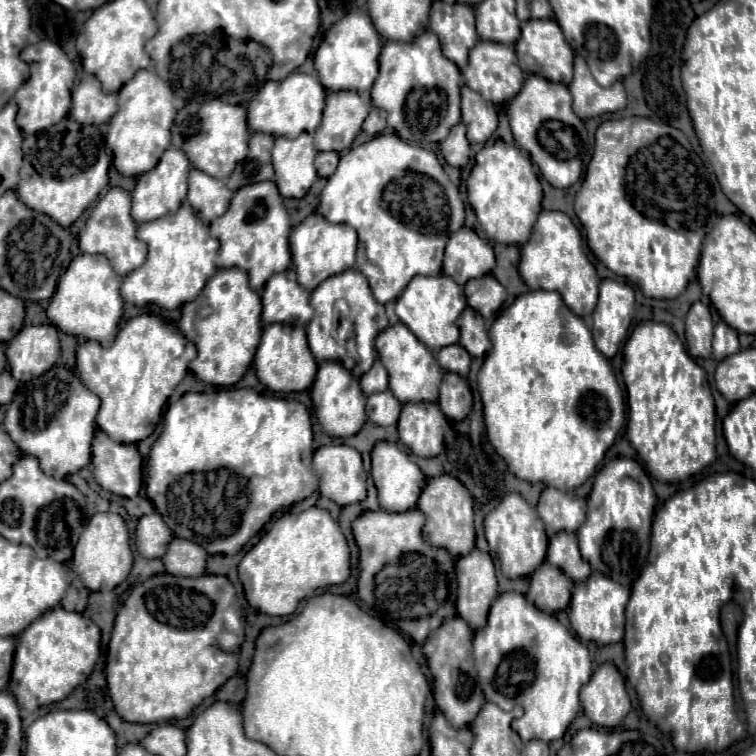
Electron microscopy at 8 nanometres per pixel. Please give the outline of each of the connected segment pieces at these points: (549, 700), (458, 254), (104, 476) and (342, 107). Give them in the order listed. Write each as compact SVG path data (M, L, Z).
M504 592L492 604L486 628L480 628L474 634L472 656L474 656L474 666L478 672L480 684L484 688L486 700L498 704L504 712L514 714L512 728L518 732L518 736L524 742L534 738L552 742L564 736L566 728L570 726L570 722L580 710L578 692L582 684L590 680L590 674L592 674L592 660L590 660L588 648L580 640L576 640L566 626L562 626L552 614L544 614L542 610L534 608L534 604L526 602L522 594Z
M460 228L454 236L450 236L446 244L442 272L446 276L452 276L462 286L470 278L492 272L494 264L496 260L492 246L484 242L474 230Z
M102 430L92 442L96 482L118 496L134 498L142 486L142 458L134 444L114 444Z
M328 92L324 118L314 136L316 148L336 152L350 148L368 112L370 104L358 92Z

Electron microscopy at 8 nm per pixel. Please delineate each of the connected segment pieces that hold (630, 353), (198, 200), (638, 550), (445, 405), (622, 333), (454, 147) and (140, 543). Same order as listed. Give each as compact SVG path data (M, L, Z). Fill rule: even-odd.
M644 322L632 332L624 346L622 376L626 382L630 406L626 436L646 462L646 470L652 478L660 482L682 482L692 474L702 472L708 464L716 460L716 412L714 398L706 382L706 372L688 354L684 344L670 326L658 322Z
M196 168L190 170L188 202L202 222L210 224L218 216L222 216L222 212L226 212L226 208L230 206L232 196L234 192L226 188L224 180L212 178L206 172L196 170Z
M614 458L610 460L598 474L592 486L592 492L588 496L588 512L586 512L586 522L578 528L578 544L582 556L590 562L592 570L602 572L604 576L610 576L614 582L630 588L634 580L638 578L640 570L646 564L648 558L648 548L650 548L650 524L654 516L654 506L656 506L656 494L650 484L648 474L644 468L632 460L632 458Z
M446 372L440 384L440 400L438 400L444 416L452 422L460 422L472 408L472 392L464 378L458 374Z
M602 280L596 310L592 314L592 334L596 348L612 358L628 336L634 320L634 290L618 280Z
M456 124L450 130L448 138L440 144L440 150L442 150L444 160L450 166L456 166L456 168L466 166L468 160L470 160L470 144L466 140L466 126L464 124Z
M158 512L142 516L136 526L134 544L140 556L144 558L162 558L166 554L166 548L172 540L170 528L166 528L166 522Z

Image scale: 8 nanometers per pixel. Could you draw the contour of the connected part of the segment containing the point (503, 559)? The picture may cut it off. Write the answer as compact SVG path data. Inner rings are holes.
M518 492L506 494L502 502L486 516L484 520L486 540L490 544L490 552L500 558L500 568L508 578L526 578L538 564L546 558L548 536L544 532L544 524L538 518L534 506L530 506Z

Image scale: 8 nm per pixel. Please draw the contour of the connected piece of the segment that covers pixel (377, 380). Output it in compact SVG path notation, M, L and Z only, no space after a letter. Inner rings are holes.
M376 360L374 366L360 378L360 384L362 384L364 396L388 390L388 372L386 372L386 368L382 368L380 360Z

